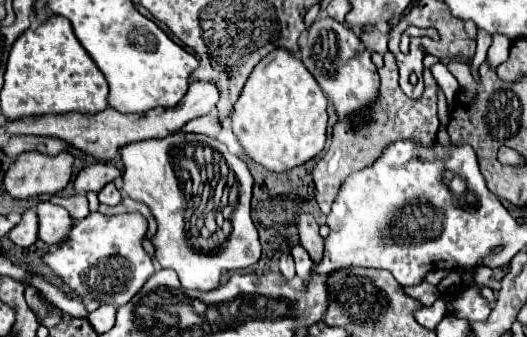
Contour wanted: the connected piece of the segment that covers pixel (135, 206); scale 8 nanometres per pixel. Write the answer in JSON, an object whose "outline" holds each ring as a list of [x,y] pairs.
{"outline":[[[125,196],[117,206],[113,206],[113,208],[109,208],[109,206],[99,206],[99,212],[101,214],[123,214],[123,212],[141,212],[145,218],[147,218],[147,222],[149,224],[155,224],[155,220],[153,220],[153,216],[151,216],[151,210],[143,204],[143,202],[137,202],[137,200],[133,200],[133,198],[129,198],[129,196]]]}

